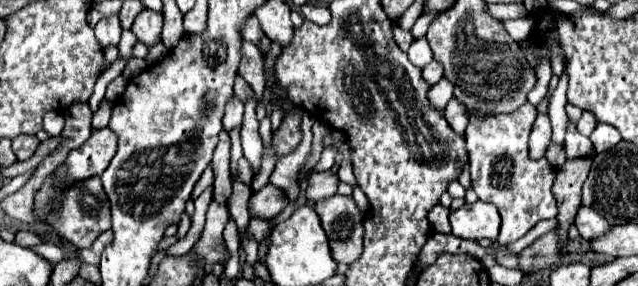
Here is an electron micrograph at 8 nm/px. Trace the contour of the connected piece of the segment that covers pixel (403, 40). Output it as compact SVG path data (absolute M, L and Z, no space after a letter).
M392 25L392 37L394 37L396 45L398 45L402 51L408 51L408 47L410 47L410 43L412 43L412 39L414 39L410 31L404 31L404 29L398 27L398 25Z

